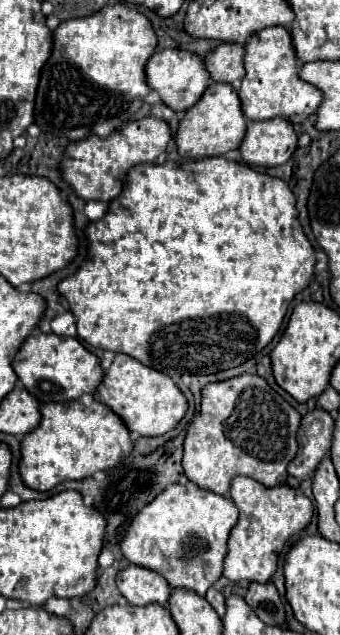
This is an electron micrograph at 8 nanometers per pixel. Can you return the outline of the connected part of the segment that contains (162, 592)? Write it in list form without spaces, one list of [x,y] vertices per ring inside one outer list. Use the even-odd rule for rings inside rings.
[[[127,565],[121,569],[117,575],[117,587],[131,605],[167,605],[167,595],[171,593],[171,587],[159,573],[139,565]]]

